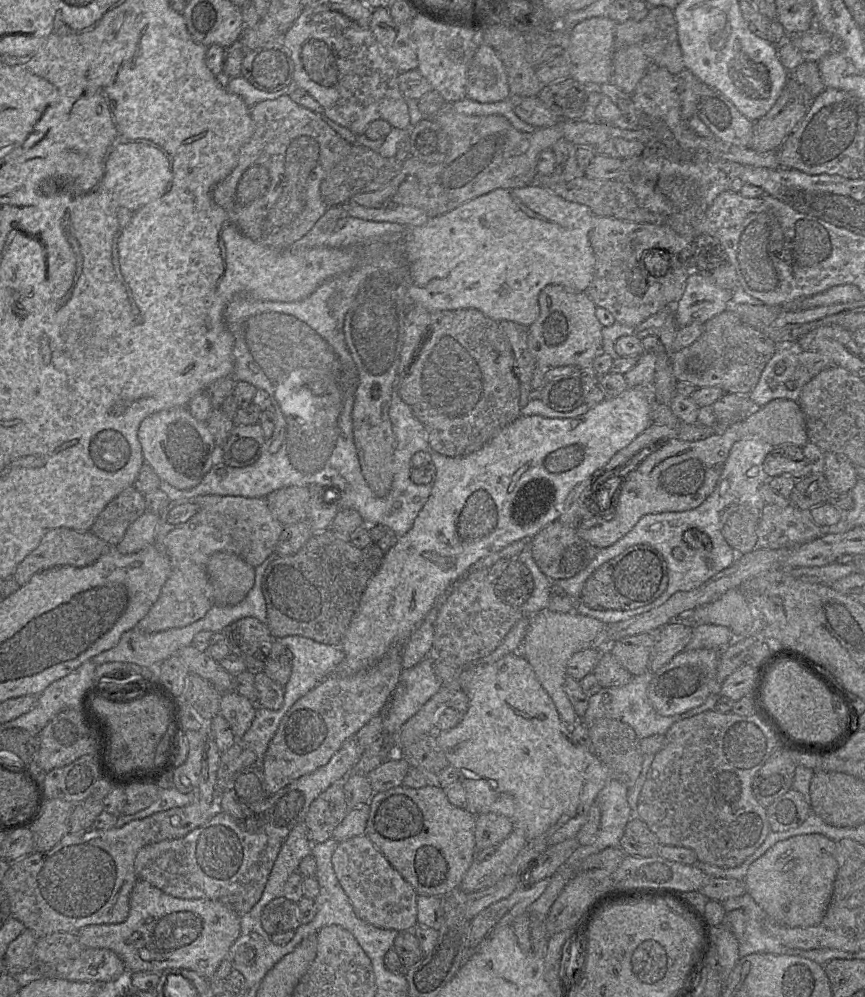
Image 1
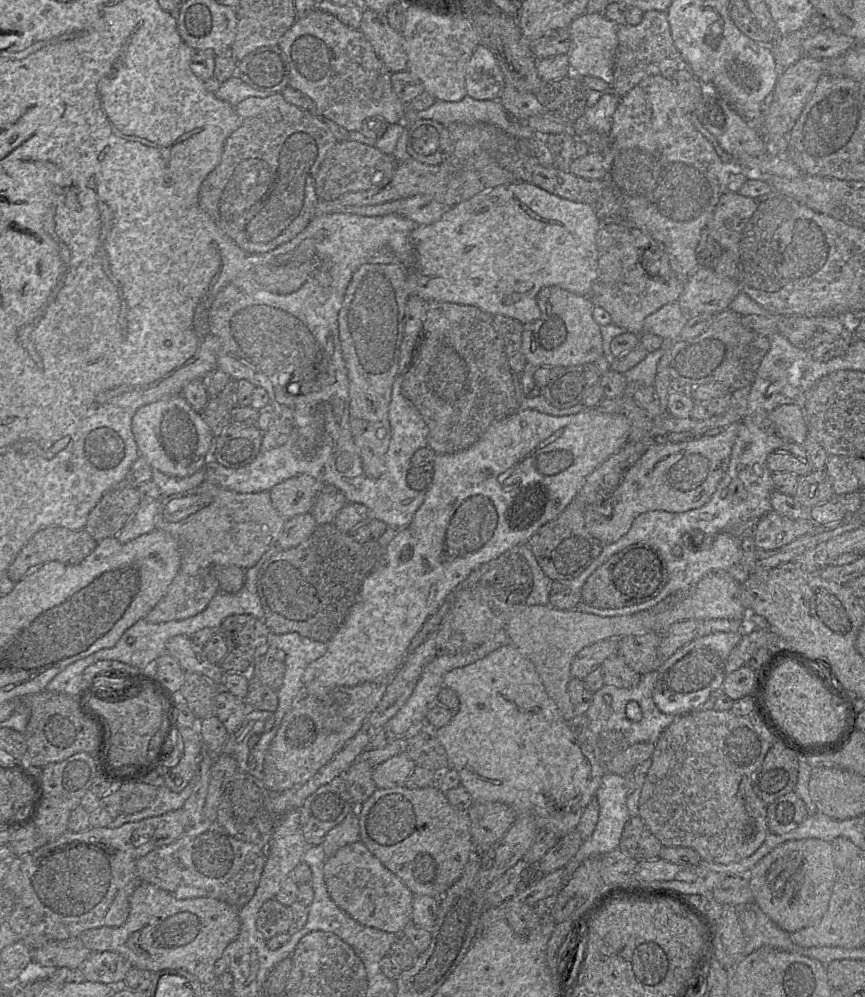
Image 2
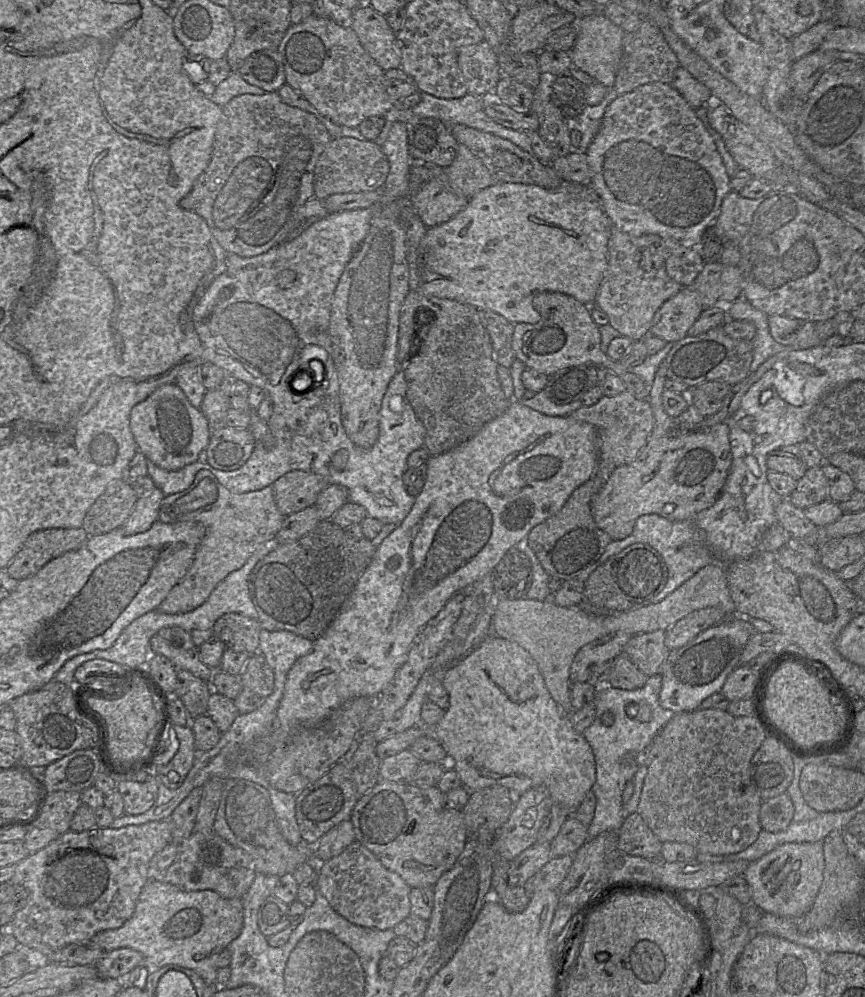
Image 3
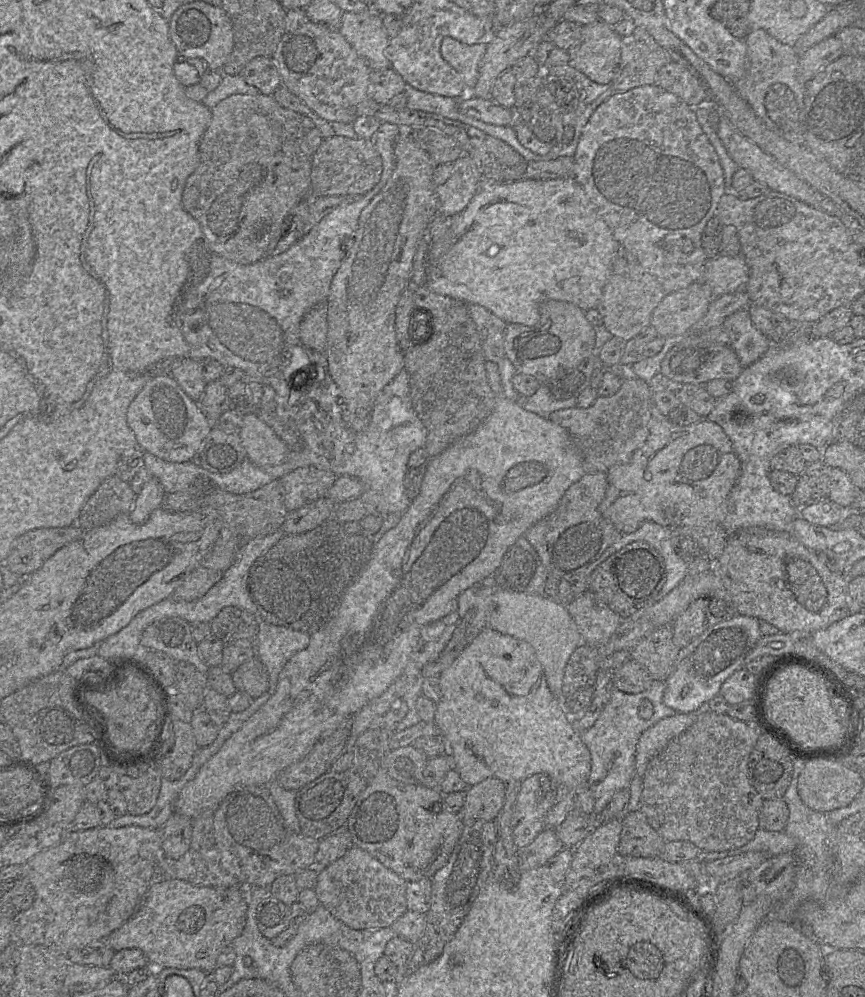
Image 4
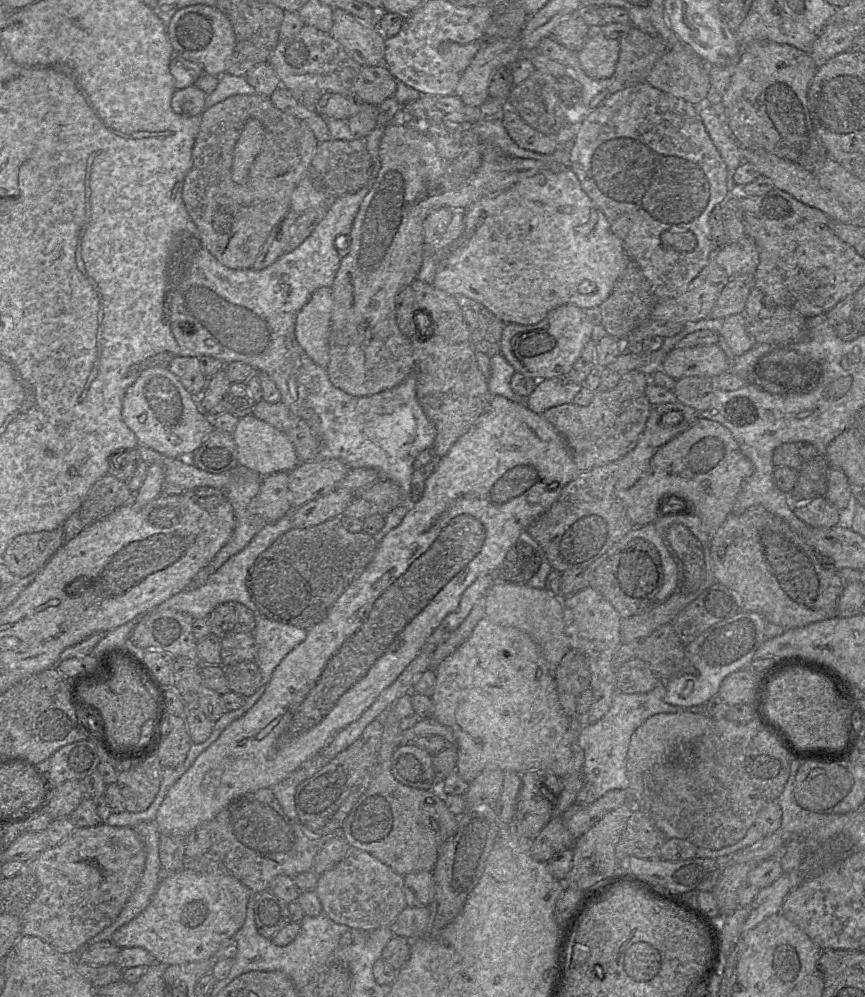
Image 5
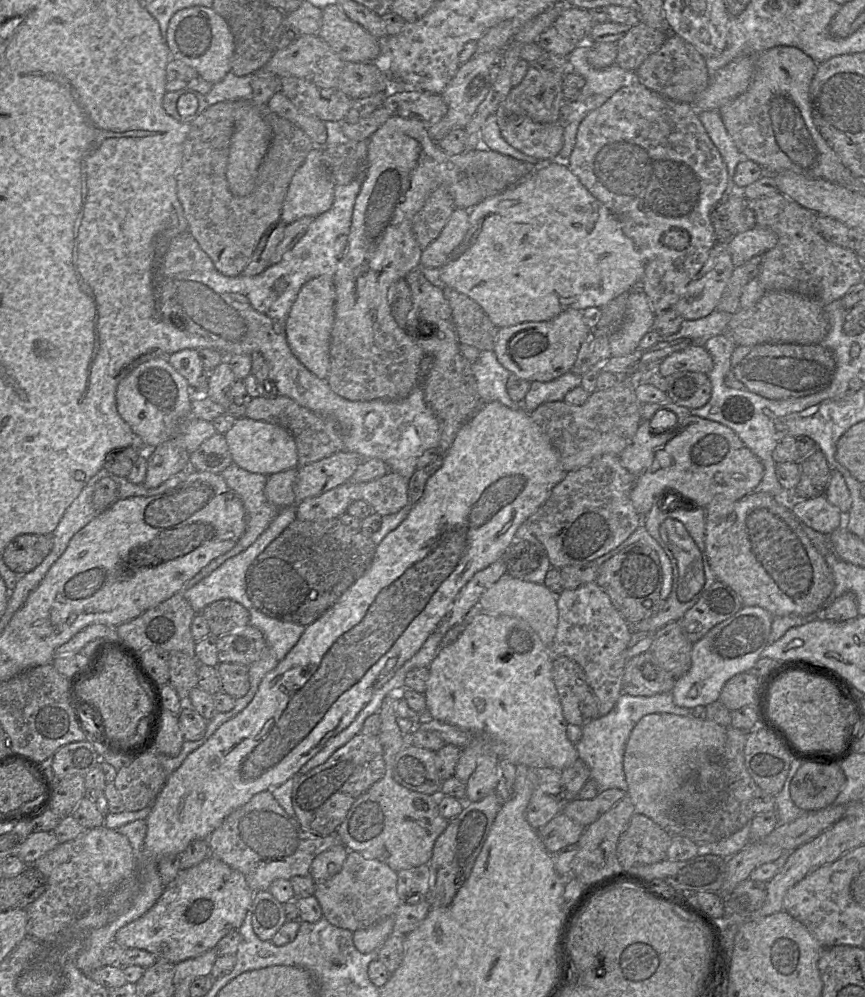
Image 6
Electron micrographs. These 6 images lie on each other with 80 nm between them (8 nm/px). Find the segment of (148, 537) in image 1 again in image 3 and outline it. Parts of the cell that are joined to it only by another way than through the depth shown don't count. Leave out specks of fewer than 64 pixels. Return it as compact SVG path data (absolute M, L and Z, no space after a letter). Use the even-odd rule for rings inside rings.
M158 487L138 498L130 516L121 527L123 532L127 535L135 535L149 530L158 520L163 498L164 494Z

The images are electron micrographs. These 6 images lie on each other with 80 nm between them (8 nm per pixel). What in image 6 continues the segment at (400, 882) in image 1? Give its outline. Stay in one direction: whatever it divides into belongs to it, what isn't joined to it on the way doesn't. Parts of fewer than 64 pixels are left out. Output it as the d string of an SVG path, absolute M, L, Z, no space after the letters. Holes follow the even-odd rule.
M349 851L341 870L316 884L314 896L322 908L323 916L332 925L353 932L395 915L401 904L397 894L397 880L397 872L387 864L359 852Z

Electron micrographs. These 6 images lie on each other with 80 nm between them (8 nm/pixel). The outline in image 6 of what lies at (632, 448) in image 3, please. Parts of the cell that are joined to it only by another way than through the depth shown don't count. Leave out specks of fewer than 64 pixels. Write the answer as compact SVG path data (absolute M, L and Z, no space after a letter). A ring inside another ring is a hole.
M621 376L616 386L591 393L582 405L571 405L563 400L547 402L529 414L548 436L559 455L562 468L570 472L604 454L620 455L632 442L641 423L641 406L630 378Z

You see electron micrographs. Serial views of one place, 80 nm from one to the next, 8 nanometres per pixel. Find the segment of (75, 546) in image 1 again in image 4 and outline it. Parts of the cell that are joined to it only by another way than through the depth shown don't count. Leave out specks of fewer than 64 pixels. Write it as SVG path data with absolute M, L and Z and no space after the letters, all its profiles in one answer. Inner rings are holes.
M76 525L38 528L16 539L4 565L23 579L38 570L57 550L82 536Z

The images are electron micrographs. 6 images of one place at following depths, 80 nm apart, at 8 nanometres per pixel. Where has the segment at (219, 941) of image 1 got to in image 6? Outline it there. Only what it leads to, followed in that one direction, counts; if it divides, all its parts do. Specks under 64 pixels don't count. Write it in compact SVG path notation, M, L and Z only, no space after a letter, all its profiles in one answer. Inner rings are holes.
M208 856L199 864L180 870L149 911L116 933L115 942L125 949L148 951L159 960L174 964L197 957L213 950L231 931L239 931L254 893L242 873Z

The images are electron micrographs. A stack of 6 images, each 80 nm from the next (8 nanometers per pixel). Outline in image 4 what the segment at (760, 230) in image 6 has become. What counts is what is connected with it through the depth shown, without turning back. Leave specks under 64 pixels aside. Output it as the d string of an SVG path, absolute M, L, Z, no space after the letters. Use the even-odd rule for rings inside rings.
M719 254L707 259L701 280L707 284L714 298L734 293L748 281L749 269L742 254L725 256Z

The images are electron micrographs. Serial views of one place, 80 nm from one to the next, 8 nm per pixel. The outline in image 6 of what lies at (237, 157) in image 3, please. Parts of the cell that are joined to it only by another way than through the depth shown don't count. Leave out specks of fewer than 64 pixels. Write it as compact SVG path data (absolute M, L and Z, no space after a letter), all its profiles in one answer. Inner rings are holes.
M234 101L209 106L190 123L189 134L183 143L182 162L176 175L177 197L188 222L189 233L210 257L216 270L228 277L241 275L263 234L280 220L291 179L315 147L301 128L268 110L267 105L258 109L271 126L273 137L259 165L255 188L249 195L233 195L226 178L234 131Z

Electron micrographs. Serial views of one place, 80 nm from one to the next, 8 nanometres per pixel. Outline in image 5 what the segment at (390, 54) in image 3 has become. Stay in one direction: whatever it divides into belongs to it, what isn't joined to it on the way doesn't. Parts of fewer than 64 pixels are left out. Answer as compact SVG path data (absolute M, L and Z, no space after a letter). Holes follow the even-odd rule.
M333 8L333 25L329 34L361 66L384 65L386 37L378 27L364 25L350 13Z

